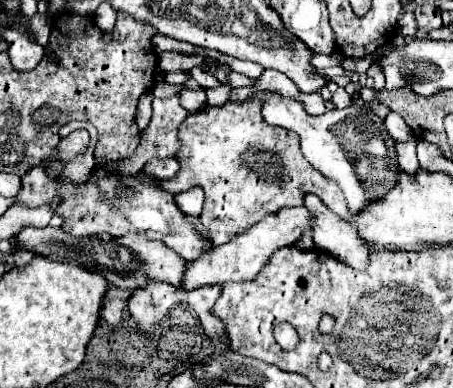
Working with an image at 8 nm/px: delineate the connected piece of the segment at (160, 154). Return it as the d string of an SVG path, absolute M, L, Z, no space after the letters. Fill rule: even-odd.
M181 92L171 98L153 100L153 118L141 136L141 144L133 156L117 162L103 164L107 170L119 170L123 174L137 174L147 160L165 160L179 150L179 122L187 118L187 110L179 104Z

